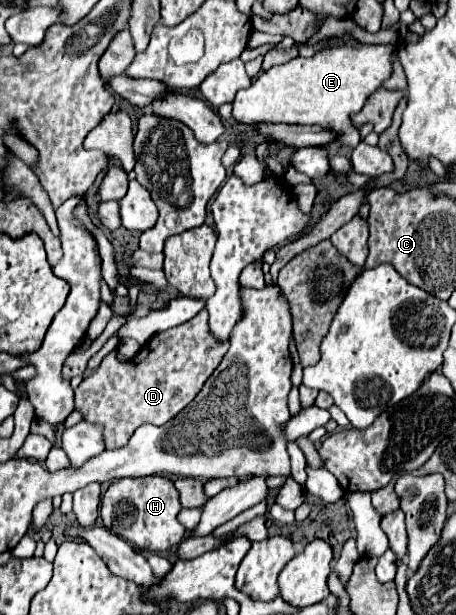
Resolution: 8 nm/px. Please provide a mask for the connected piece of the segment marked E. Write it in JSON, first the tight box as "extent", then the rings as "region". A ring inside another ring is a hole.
{"extent":[233,35,395,147],"region":[[[345,35],[329,39],[331,45],[311,59],[297,57],[289,63],[275,65],[263,71],[249,89],[241,89],[233,101],[233,121],[241,125],[255,123],[297,123],[297,125],[321,125],[337,127],[337,139],[341,145],[357,147],[361,141],[359,129],[353,127],[349,113],[361,111],[367,97],[381,87],[391,75],[391,57],[395,45],[361,45],[353,37]]]}

